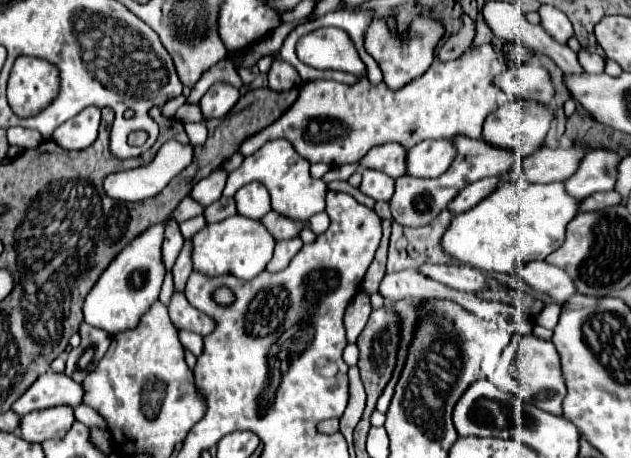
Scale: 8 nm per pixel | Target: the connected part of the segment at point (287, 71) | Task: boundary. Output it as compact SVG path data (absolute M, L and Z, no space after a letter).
M276 58L268 72L268 88L282 92L286 86L300 86L300 76L288 62Z

